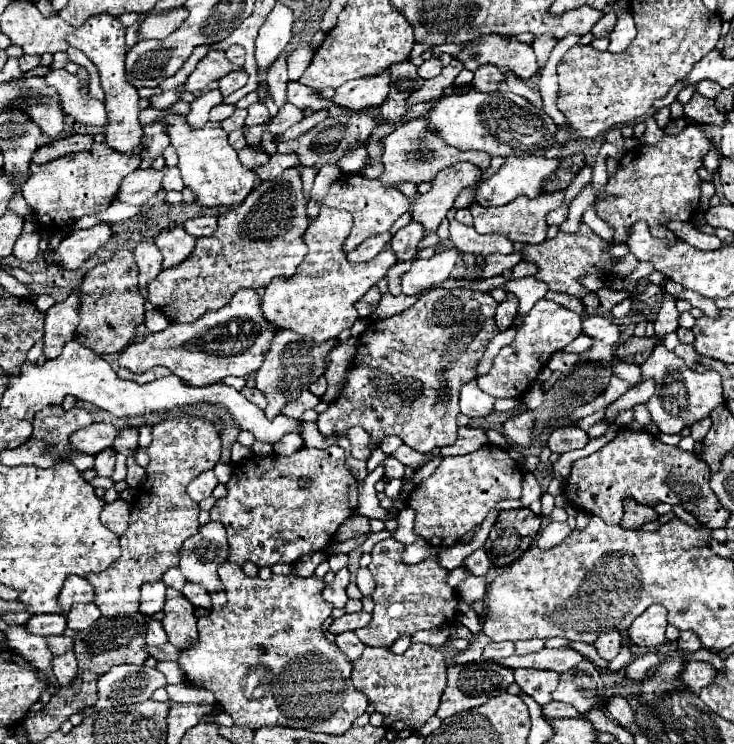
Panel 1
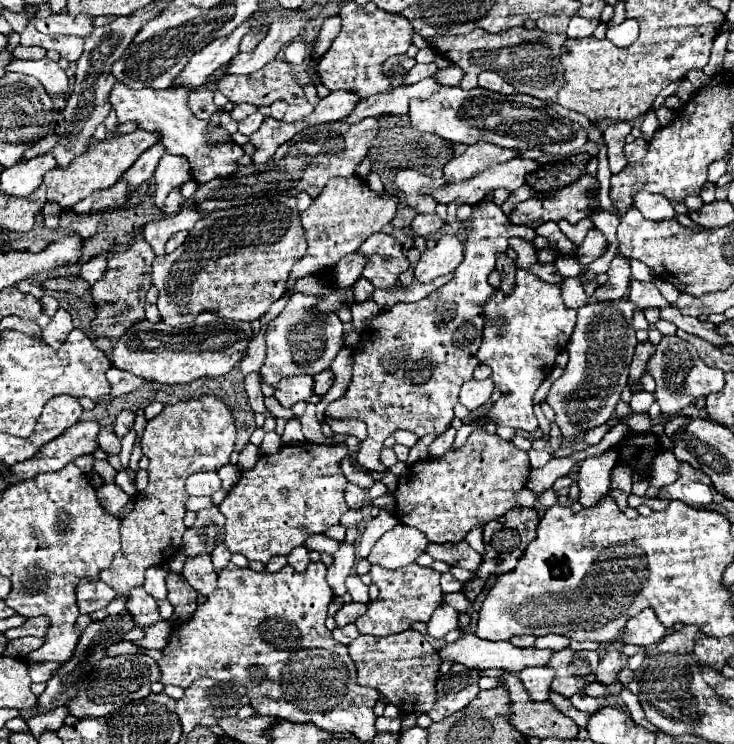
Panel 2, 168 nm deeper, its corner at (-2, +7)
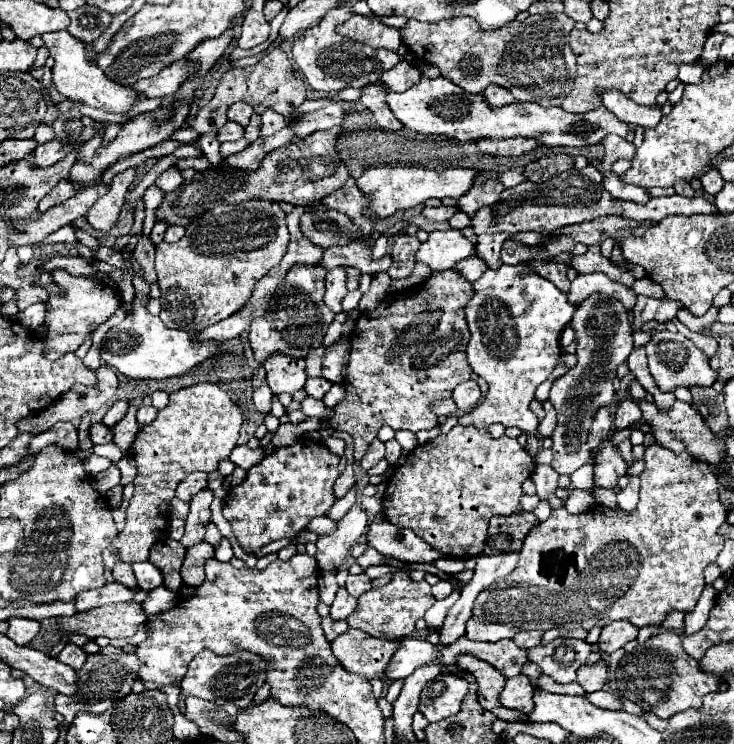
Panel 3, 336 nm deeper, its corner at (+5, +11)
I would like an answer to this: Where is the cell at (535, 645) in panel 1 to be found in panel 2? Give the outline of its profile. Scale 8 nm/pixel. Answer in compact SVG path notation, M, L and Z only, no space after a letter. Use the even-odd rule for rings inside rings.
M548 634L547 636L543 636L543 638L537 638L537 642L535 642L537 648L545 648L545 650L549 648L553 652L557 652L557 650L561 650L561 648L565 648L569 644L571 644L569 638L563 638L563 636L556 634Z

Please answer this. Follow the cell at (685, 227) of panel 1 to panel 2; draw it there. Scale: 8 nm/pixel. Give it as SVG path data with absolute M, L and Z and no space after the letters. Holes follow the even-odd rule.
M637 192L633 196L633 206L647 218L647 220L673 220L673 206L665 196Z

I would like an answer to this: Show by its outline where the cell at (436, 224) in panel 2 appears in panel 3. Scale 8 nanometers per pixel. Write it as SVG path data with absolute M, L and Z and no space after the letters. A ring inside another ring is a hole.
M440 206L440 208L424 208L424 210L422 210L422 216L424 216L426 220L430 220L430 222L444 222L444 220L450 220L450 216L452 216L454 212L458 212L456 206L450 206L450 208Z

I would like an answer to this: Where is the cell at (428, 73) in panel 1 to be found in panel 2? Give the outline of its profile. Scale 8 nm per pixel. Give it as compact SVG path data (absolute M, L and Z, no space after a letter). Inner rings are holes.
M415 64L409 72L407 72L407 76L405 76L405 84L409 86L409 84L417 84L419 80L423 80L423 78L427 78L427 76L433 76L437 72L437 66L435 64Z

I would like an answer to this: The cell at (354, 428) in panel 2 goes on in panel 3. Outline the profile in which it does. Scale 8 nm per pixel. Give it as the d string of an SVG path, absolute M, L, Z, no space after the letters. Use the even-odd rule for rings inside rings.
M306 396L304 400L302 400L302 412L306 414L306 416L318 416L318 418L322 418L322 420L332 420L332 416L334 416L334 410L332 408L328 408L322 400L316 400L316 398L310 398L310 396Z

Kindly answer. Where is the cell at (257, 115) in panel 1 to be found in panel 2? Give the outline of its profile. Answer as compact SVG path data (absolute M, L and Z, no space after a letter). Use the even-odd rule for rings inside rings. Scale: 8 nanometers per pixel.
M255 112L255 114L247 116L247 118L243 118L241 122L237 122L237 130L239 130L241 134L249 136L249 134L257 132L257 128L261 126L261 122L263 122L263 114L261 114L261 112Z

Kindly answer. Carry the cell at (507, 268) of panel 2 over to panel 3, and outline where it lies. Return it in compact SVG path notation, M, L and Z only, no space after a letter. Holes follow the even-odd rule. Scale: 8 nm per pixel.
M586 166L582 170L572 168L568 172L562 172L562 176L558 178L550 178L550 182L542 182L542 184L534 184L534 182L522 182L516 188L504 190L500 200L488 208L480 208L480 212L476 212L474 218L468 218L464 212L456 212L450 218L450 226L460 230L464 226L472 226L478 242L476 242L476 254L488 264L488 268L500 268L502 260L500 260L500 248L502 242L510 236L510 234L535 231L535 232L554 232L560 226L568 226L568 224L580 224L580 222L590 222L594 218L600 216L608 216L608 214L618 214L636 222L644 222L644 220L662 220L664 216L672 216L672 214L714 214L716 206L702 198L684 198L684 196L664 196L664 198L652 198L648 204L632 204L632 202L624 202L624 200L616 200L612 198L608 192L604 192L602 186L602 176L600 172L596 172L594 166Z

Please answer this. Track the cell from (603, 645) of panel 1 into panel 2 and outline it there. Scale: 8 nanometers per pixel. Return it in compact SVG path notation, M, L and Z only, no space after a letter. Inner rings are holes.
M607 650L607 654L601 658L599 668L595 670L595 682L599 684L613 684L617 680L617 674L621 670L621 654L617 650Z

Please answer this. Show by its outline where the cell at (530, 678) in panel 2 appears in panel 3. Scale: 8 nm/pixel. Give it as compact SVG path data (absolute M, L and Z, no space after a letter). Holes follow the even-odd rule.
M518 674L508 678L506 688L500 694L500 700L508 708L516 708L524 714L530 714L534 708L532 696L534 696L534 688L530 684L530 678L526 674Z

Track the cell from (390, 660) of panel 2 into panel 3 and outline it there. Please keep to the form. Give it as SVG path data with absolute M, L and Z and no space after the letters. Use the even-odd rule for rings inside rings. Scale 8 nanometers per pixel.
M348 630L340 634L332 642L332 652L340 658L340 664L356 676L366 680L370 678L384 678L386 666L390 664L392 656L396 654L400 640L386 640L386 638L372 638L362 630Z

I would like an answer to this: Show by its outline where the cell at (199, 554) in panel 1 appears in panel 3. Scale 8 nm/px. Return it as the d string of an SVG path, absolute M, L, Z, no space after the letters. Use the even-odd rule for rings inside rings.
M208 488L198 492L190 500L186 518L186 532L180 540L182 546L192 546L192 544L198 544L204 540L206 524L210 522L211 518L210 502L212 502L212 492Z

